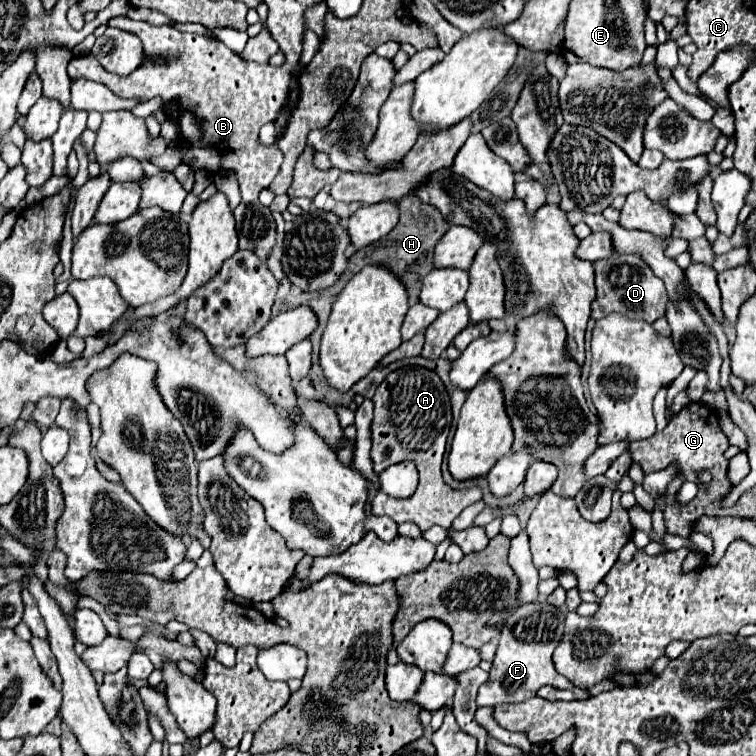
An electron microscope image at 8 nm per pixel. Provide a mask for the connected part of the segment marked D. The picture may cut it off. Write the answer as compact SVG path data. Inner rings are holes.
M610 256L594 262L594 272L596 272L596 298L592 302L592 318L600 320L612 312L626 314L628 318L634 320L644 320L644 322L654 322L664 316L666 312L666 302L668 294L666 288L662 286L662 280L652 274L652 270L638 258L638 256Z

